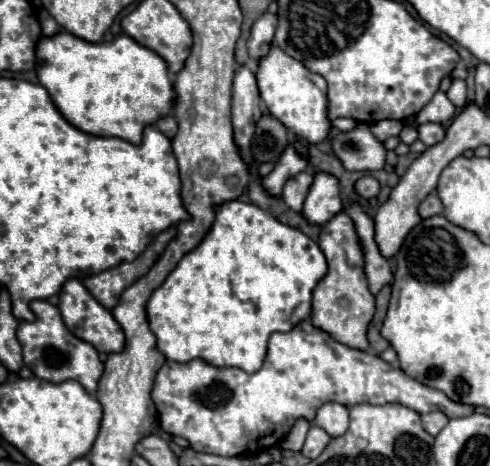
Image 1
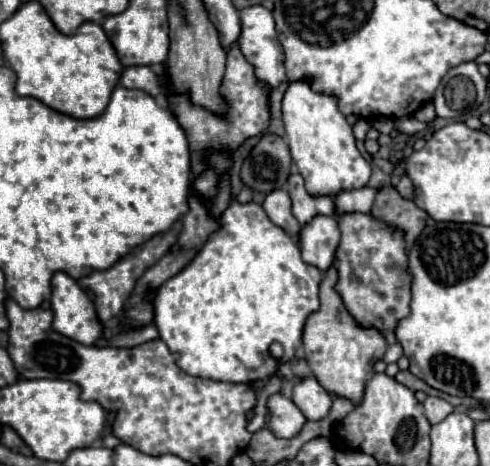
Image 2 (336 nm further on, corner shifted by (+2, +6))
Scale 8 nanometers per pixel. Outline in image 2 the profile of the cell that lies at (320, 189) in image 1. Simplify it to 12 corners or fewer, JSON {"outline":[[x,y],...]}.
{"outline":[[316,214],[300,230],[302,260],[334,262],[336,218]]}

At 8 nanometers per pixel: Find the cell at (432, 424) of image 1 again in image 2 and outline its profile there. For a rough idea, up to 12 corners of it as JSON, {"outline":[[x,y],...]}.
{"outline":[[428,396],[424,414],[430,424],[442,422],[456,408],[442,398]]}

